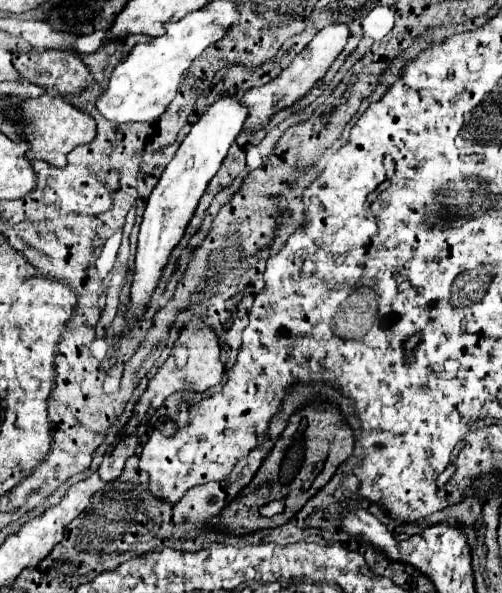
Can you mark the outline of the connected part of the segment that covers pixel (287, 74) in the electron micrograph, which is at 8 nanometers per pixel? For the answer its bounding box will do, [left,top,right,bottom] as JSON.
[243,24,349,132]

